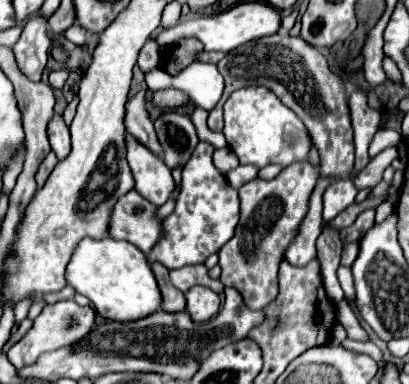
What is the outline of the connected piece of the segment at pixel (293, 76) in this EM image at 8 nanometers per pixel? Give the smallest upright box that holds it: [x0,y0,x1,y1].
[208,35,354,179]

